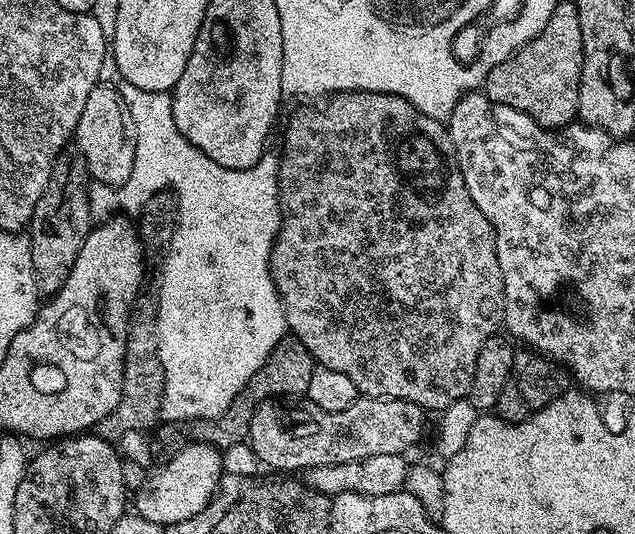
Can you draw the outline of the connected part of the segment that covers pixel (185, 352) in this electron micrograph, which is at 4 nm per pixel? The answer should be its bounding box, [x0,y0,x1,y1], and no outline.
[89,97,287,423]

